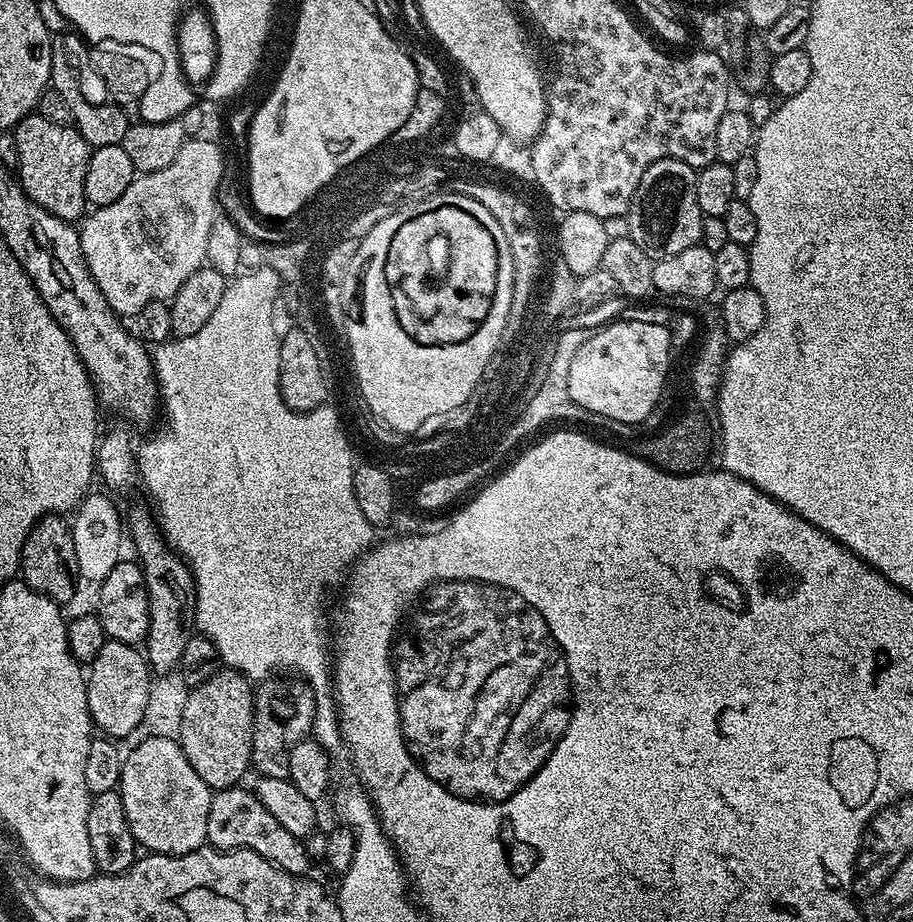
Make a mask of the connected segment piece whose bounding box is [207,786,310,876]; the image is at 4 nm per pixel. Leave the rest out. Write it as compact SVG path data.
M244 786L222 788L213 795L208 815L207 843L221 850L249 848L292 876L304 876L310 864L305 841L284 830L255 793L247 787L244 789Z

